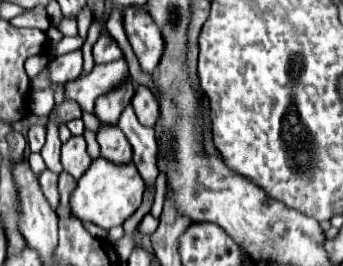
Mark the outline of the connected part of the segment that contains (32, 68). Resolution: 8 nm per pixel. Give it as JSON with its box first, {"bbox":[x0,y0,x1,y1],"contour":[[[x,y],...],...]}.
{"bbox":[26,53,48,77],"contour":[[[42,53],[42,55],[36,55],[36,57],[30,57],[30,59],[26,61],[26,73],[28,73],[28,77],[38,75],[38,73],[44,69],[46,61],[48,61],[48,57],[46,57],[44,53]]]}

